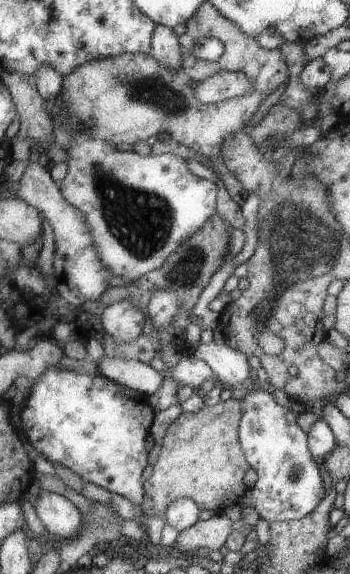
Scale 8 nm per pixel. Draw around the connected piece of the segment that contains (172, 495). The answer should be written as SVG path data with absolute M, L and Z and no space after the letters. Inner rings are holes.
M237 395L227 400L219 400L213 406L202 406L195 412L181 412L178 417L164 431L162 444L157 461L152 467L151 475L144 484L144 497L141 497L139 507L144 517L162 518L168 504L176 498L191 499L199 511L206 510L218 513L218 509L232 506L242 499L244 493L244 473L248 469L247 458L243 456L242 446L239 442L239 421L242 419L242 403Z

